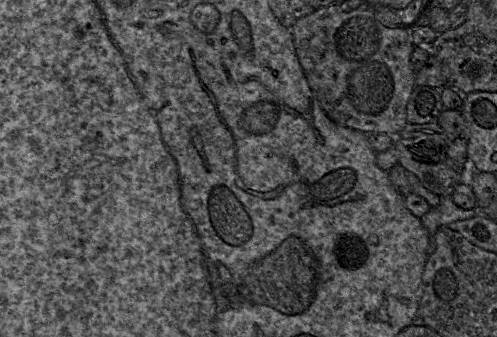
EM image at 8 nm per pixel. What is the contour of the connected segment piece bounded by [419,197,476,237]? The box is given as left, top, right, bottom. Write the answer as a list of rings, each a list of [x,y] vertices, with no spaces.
[[[440,197],[440,203],[419,218],[430,236],[440,227],[446,227],[451,222],[466,220],[476,215],[475,209],[462,209],[454,204],[451,197]]]

